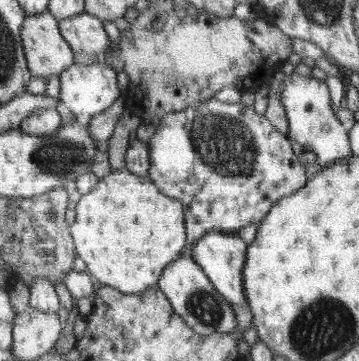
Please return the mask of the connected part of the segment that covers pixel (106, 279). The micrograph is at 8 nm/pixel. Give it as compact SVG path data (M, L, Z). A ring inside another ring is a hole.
M126 167L120 169L113 169L111 173L98 179L97 183L91 189L89 193L83 195L75 208L75 219L72 225L72 237L74 238L74 244L76 245L76 251L78 257L84 261L87 273L94 276L102 286L111 286L126 293L127 295L143 292L155 285L158 285L163 271L170 265L174 264L184 255L184 251L187 247L187 229L186 229L186 212L183 208L182 202L177 199L168 197L159 191L159 187L155 185L150 179L150 176L139 177L135 173L131 173Z

